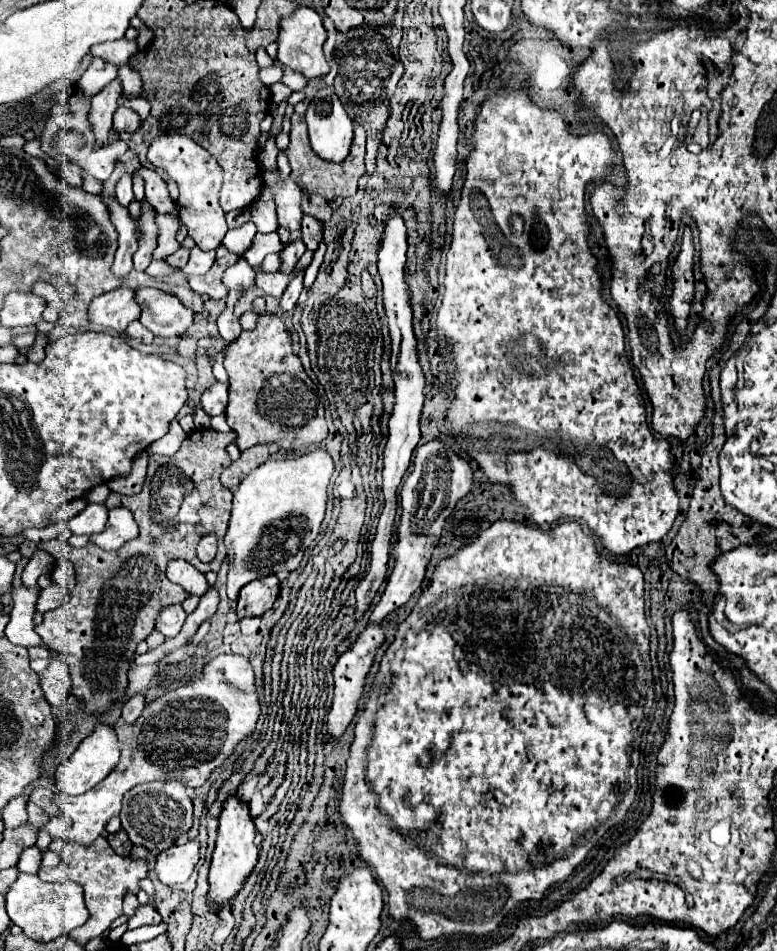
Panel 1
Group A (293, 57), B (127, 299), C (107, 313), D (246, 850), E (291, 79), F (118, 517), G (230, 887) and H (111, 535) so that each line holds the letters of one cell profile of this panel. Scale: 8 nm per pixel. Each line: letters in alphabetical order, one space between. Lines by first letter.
A
B C
D G
E
F H

